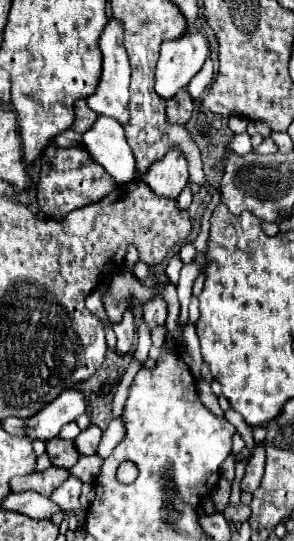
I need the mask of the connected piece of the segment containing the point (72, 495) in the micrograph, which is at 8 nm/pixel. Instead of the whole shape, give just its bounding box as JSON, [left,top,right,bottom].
[50,476,84,524]

